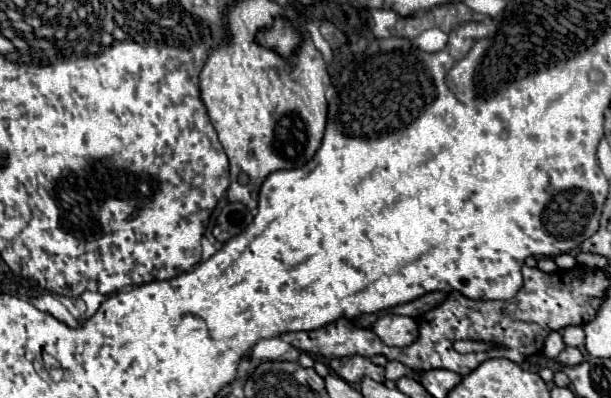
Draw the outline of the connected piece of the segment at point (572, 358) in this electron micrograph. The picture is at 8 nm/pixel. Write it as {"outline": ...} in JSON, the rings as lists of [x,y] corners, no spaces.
{"outline":[[[567,346],[567,348],[563,348],[563,352],[557,356],[557,360],[559,360],[561,364],[565,364],[565,366],[577,366],[577,364],[583,362],[583,354],[579,352],[579,348]]]}

